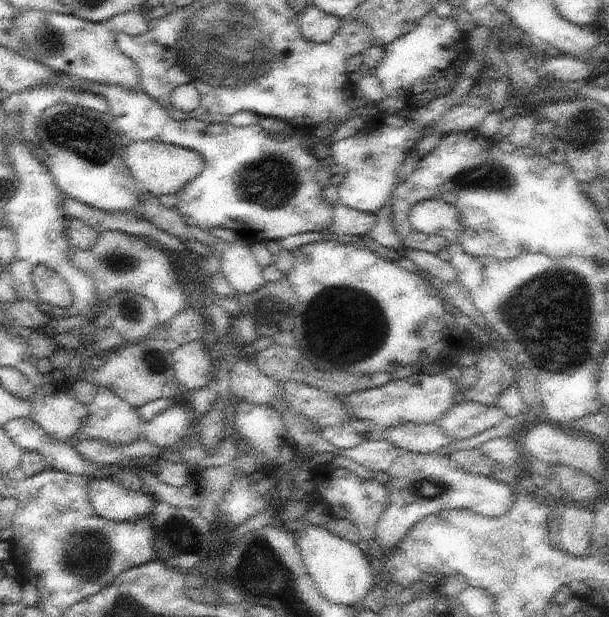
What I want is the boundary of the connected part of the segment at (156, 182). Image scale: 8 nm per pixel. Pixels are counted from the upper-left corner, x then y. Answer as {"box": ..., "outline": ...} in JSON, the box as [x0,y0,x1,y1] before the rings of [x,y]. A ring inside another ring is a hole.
{"box":[123,142,203,196],"outline":[[[125,142],[123,144],[123,164],[135,178],[137,186],[153,196],[169,196],[181,192],[191,180],[195,180],[203,172],[203,156],[195,150],[165,144],[165,142]]]}

